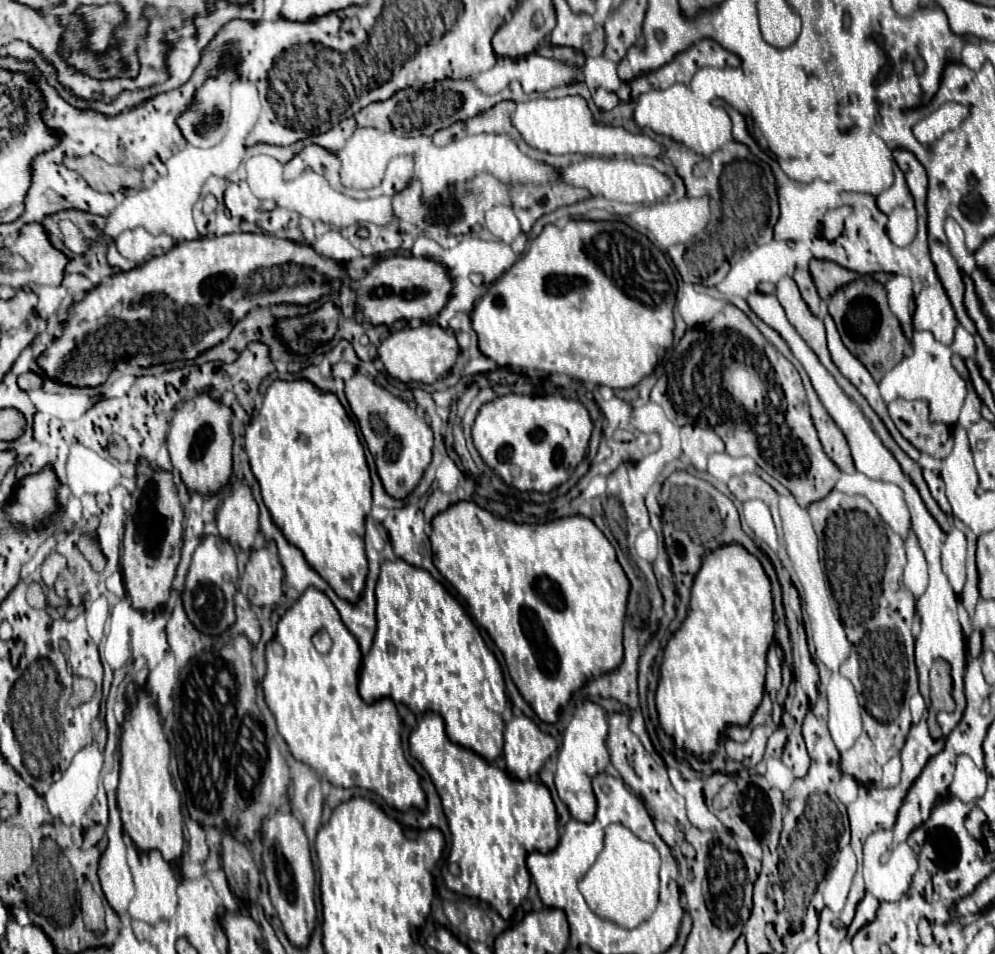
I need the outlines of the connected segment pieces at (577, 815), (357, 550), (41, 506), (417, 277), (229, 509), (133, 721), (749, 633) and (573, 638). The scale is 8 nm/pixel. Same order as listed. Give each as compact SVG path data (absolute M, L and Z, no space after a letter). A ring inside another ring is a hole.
M585 703L575 711L571 723L565 729L561 749L557 753L557 769L555 769L555 787L561 801L567 805L573 819L589 823L595 817L595 795L591 789L591 777L601 773L609 765L609 753L605 747L607 737L607 719L605 711L597 703Z
M303 379L275 381L265 393L261 411L245 429L243 447L273 523L283 531L285 539L303 553L309 567L317 571L341 599L357 603L367 577L363 535L365 517L371 509L371 477L357 429L339 399L333 393L321 393L315 385Z
M47 467L37 475L25 477L17 485L13 503L7 507L9 517L27 529L35 527L39 521L51 517L51 513L55 511L57 487L59 487L59 481L55 473Z
M383 257L381 261L377 261L371 267L371 273L365 273L365 277L357 281L355 307L361 313L363 321L369 325L391 325L399 319L429 321L429 319L437 317L437 313L445 307L449 293L451 293L451 279L449 279L445 267L441 267L439 263L435 263L427 257Z
M247 485L235 489L229 497L223 499L217 513L217 529L221 539L231 545L251 551L255 535L259 531L259 509Z
M141 693L137 701L127 709L123 723L117 805L123 821L123 831L131 837L137 851L149 853L157 849L169 865L177 867L183 855L181 799L171 783L169 743L163 737L159 713L147 693Z
M735 543L709 553L691 587L689 615L665 647L657 687L659 725L669 737L673 737L679 749L691 751L697 759L709 761L717 749L719 735L727 725L749 725L751 715L763 697L767 649L773 641L773 631L771 585L761 563Z
M463 501L457 505L451 505L447 511L439 513L433 519L433 531L431 531L431 547L433 547L433 563L439 569L439 573L457 589L457 593L465 599L471 615L475 621L489 633L489 637L495 641L499 651L505 657L505 663L509 667L509 675L513 683L517 685L521 697L533 707L537 717L543 723L555 723L559 719L561 707L571 699L575 691L579 691L589 677L601 677L601 673L611 673L621 665L623 661L623 621L625 621L625 611L627 611L627 597L629 597L629 579L625 571L621 569L613 545L607 541L607 537L593 525L589 517L583 515L573 515L573 517L563 517L549 521L545 525L517 525L513 521L499 519L491 515L489 511L481 509L479 505L471 501Z

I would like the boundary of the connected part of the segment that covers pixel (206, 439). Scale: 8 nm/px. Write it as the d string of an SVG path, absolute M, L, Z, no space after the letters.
M207 393L197 395L187 401L171 419L167 433L167 449L171 455L171 465L179 471L181 481L191 493L215 495L231 477L231 445L233 437L229 431L233 411L211 399Z

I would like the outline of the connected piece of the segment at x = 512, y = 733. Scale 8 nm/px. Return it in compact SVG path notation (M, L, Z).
M513 717L505 727L505 763L513 777L535 777L545 761L557 751L553 737L543 733L529 717Z

